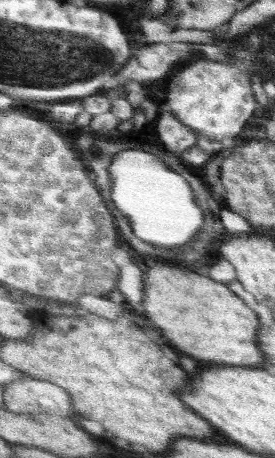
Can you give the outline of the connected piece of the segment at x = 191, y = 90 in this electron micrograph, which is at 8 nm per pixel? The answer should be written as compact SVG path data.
M237 42L237 46L223 45L224 50L231 55L231 62L215 62L207 58L193 59L185 63L179 70L176 70L169 78L166 79L166 90L164 95L163 106L169 110L181 124L193 128L197 132L197 136L207 136L207 140L211 142L221 142L225 138L237 138L237 134L241 134L247 126L247 122L253 118L255 109L259 106L256 103L252 86L247 80L249 70L257 58L257 54L245 50L243 46L239 46L241 42Z

